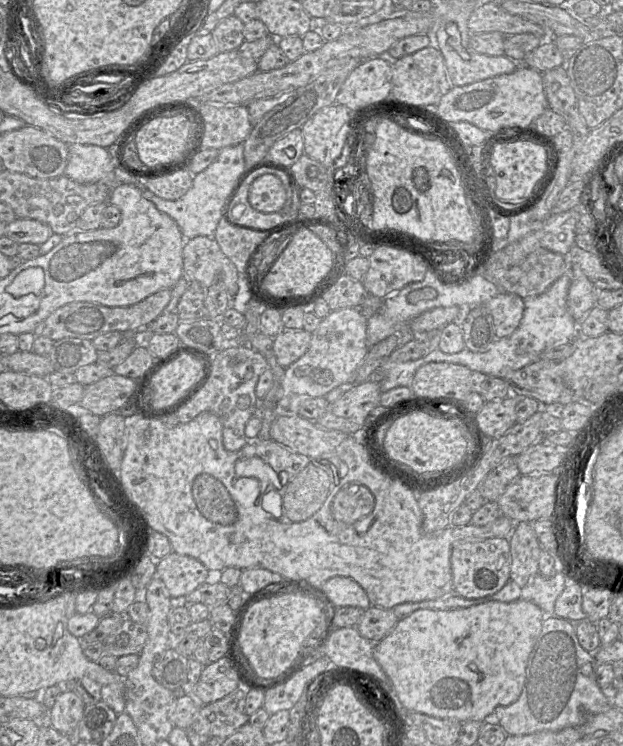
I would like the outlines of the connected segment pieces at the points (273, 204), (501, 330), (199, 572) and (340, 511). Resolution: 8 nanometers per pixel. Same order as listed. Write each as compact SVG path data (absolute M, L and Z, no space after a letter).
M263 174L250 185L248 201L259 212L279 212L286 202L286 189L276 175Z
M500 292L484 303L489 309L497 338L511 335L520 325L524 314L524 299L511 292Z
M171 552L161 560L156 560L156 577L165 584L174 601L184 600L186 596L211 579L213 575L200 561L195 558Z
M346 483L331 502L331 513L340 523L352 524L370 514L375 499L370 490L360 483Z

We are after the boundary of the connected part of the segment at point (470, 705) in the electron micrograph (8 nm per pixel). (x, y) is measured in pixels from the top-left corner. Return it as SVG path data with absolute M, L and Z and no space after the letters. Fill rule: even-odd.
M519 599L513 602L488 601L466 608L449 610L419 609L400 618L394 628L379 642L375 643L374 658L393 684L401 704L408 710L420 712L436 718L456 719L460 722L484 722L492 718L497 706L514 703L520 696L526 679L528 657L540 635L546 615L534 602Z

